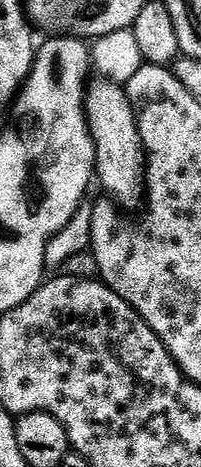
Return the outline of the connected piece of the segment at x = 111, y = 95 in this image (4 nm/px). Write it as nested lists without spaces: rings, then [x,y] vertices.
[[[96,80],[87,87],[84,96],[84,114],[88,118],[88,131],[94,144],[96,153],[95,181],[100,182],[100,186],[105,190],[107,197],[111,199],[117,207],[124,210],[136,210],[145,205],[146,202],[146,155],[140,129],[136,123],[137,112],[130,104],[128,91],[121,83]]]

